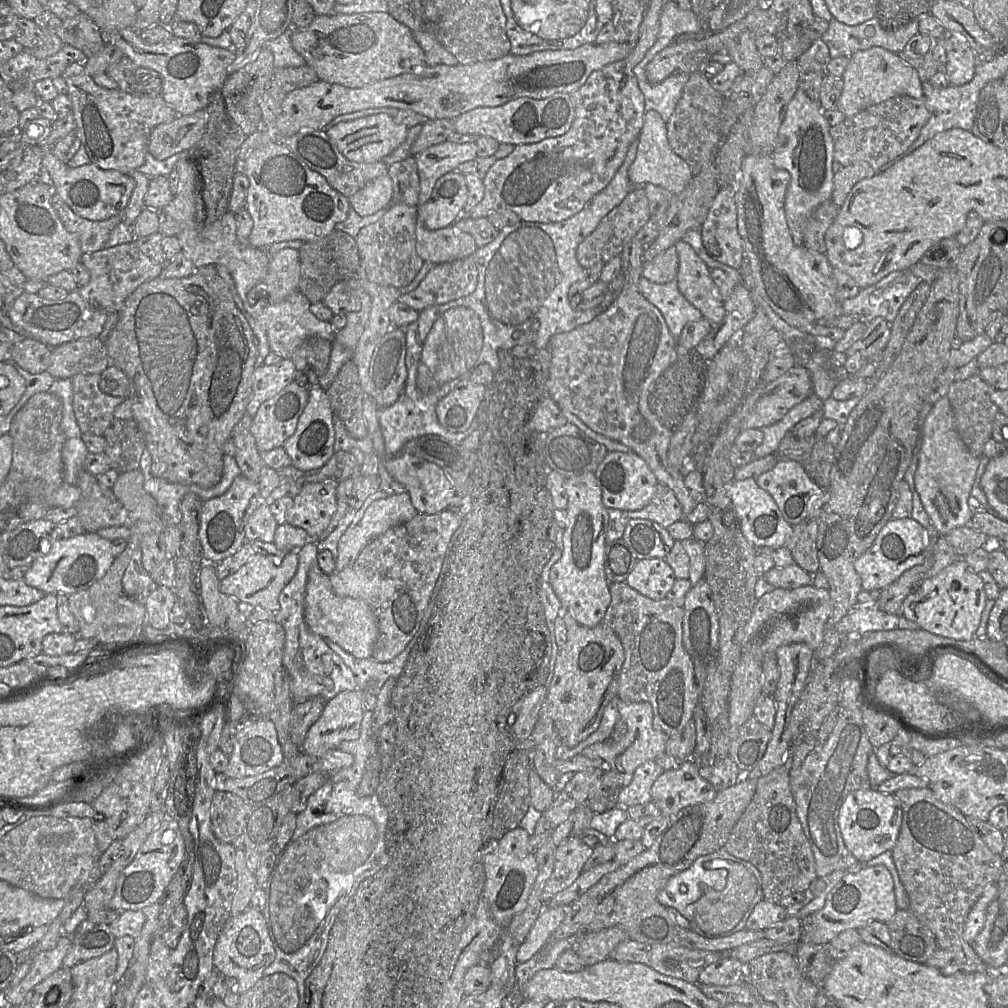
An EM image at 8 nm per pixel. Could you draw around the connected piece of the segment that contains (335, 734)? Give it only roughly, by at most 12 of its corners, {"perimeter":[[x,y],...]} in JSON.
{"perimeter":[[363,691],[326,702],[301,752],[322,757],[357,740]]}

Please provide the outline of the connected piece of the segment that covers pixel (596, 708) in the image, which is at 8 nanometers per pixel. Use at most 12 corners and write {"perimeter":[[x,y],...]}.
{"perimeter":[[567,612],[540,717],[562,747],[598,729],[618,699],[624,649]]}

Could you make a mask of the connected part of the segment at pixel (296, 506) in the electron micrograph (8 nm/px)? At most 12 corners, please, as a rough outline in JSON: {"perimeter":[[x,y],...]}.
{"perimeter":[[302,484],[286,523],[312,540],[337,509],[336,484]]}

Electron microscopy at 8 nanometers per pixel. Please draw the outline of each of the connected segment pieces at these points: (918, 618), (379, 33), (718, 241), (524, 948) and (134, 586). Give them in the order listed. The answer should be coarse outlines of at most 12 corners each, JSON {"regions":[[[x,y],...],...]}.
{"regions":[[[964,558],[923,579],[901,615],[971,640],[987,599]],[[388,12],[316,15],[291,44],[360,88],[426,65]],[[735,184],[720,187],[700,227],[714,260],[740,271]],[[548,907],[539,914],[516,963],[543,949],[566,916],[567,907]],[[134,550],[122,578],[125,594],[144,605],[156,589]]]}

